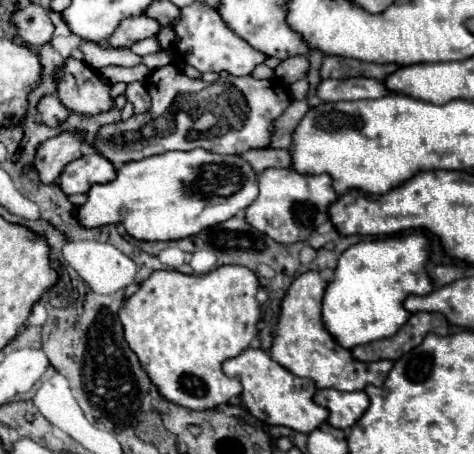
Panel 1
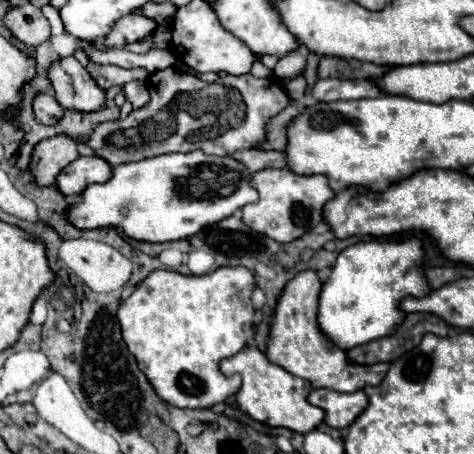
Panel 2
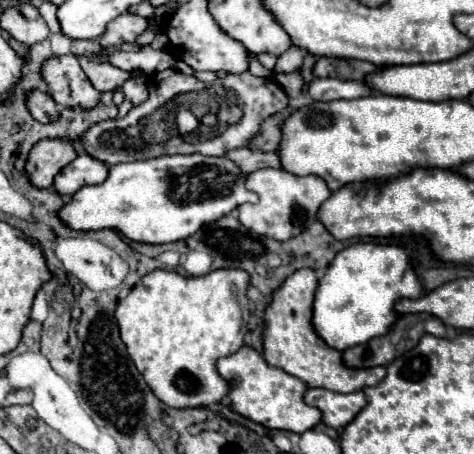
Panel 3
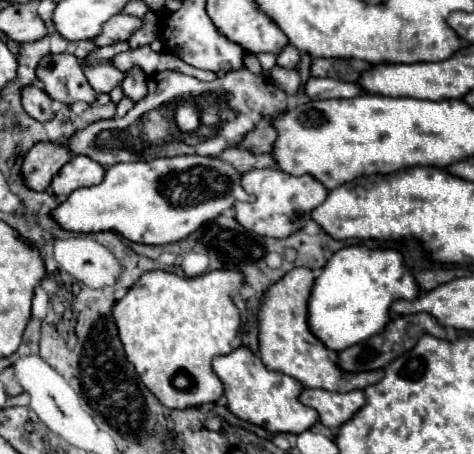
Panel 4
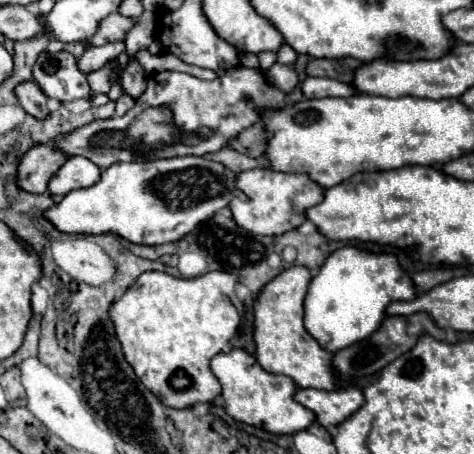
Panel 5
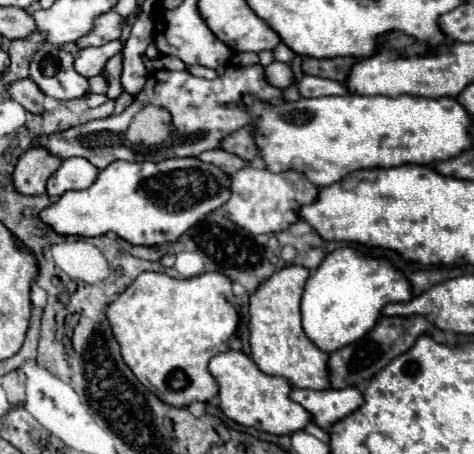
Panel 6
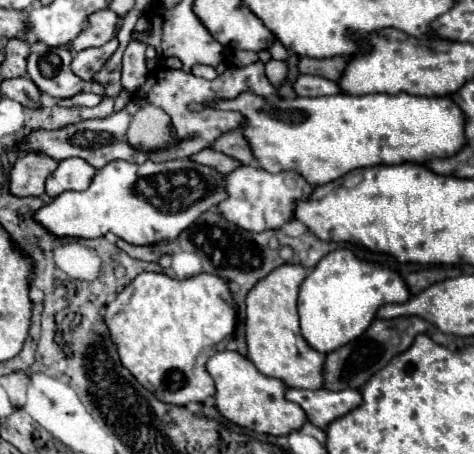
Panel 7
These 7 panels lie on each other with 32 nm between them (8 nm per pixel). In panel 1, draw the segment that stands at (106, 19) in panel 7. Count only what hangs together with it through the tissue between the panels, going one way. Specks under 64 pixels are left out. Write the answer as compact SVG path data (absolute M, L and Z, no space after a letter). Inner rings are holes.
M136 16L132 20L124 20L120 28L112 34L112 40L108 40L114 48L128 48L138 40L144 38L156 38L160 34L162 26L158 20L148 18L148 16Z

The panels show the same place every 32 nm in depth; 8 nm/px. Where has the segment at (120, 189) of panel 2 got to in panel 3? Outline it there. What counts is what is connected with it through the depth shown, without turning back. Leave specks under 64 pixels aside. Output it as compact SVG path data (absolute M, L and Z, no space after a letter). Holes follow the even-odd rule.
M198 152L158 156L158 158L140 160L140 162L116 164L110 168L106 182L94 184L94 186L84 186L80 192L76 192L74 200L60 210L60 218L64 220L64 224L68 224L74 230L88 232L88 230L114 228L114 230L122 232L126 238L136 240L136 242L164 244L164 242L186 240L188 236L198 232L204 224L216 222L222 216L226 216L228 212L236 210L238 206L258 200L256 192L246 188L246 178L248 178L248 174L244 172L244 180L242 180L242 170L232 160L228 160L224 156L222 158L204 156Z

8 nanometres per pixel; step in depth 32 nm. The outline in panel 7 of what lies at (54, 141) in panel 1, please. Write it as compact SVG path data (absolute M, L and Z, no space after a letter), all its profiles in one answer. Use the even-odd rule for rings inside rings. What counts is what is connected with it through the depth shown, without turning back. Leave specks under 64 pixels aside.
M26 152L10 172L10 192L16 196L46 198L44 182L58 168L58 160L42 152Z

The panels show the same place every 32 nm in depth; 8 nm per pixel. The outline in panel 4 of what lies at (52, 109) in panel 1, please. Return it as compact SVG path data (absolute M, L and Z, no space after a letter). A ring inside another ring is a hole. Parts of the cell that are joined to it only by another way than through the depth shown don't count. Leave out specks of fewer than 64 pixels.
M28 86L22 90L22 102L26 112L38 120L38 122L48 122L54 118L54 110L52 110L52 98L40 90L38 86Z

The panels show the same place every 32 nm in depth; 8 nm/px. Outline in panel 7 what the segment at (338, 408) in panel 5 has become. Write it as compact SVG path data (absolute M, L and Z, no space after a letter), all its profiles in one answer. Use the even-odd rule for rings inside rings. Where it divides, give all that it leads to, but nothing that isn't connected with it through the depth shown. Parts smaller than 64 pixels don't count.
M290 388L286 392L286 398L300 404L308 414L308 420L322 430L326 430L330 422L342 418L344 414L362 404L362 394L354 388L346 388L344 392L332 392L324 388L322 390Z

